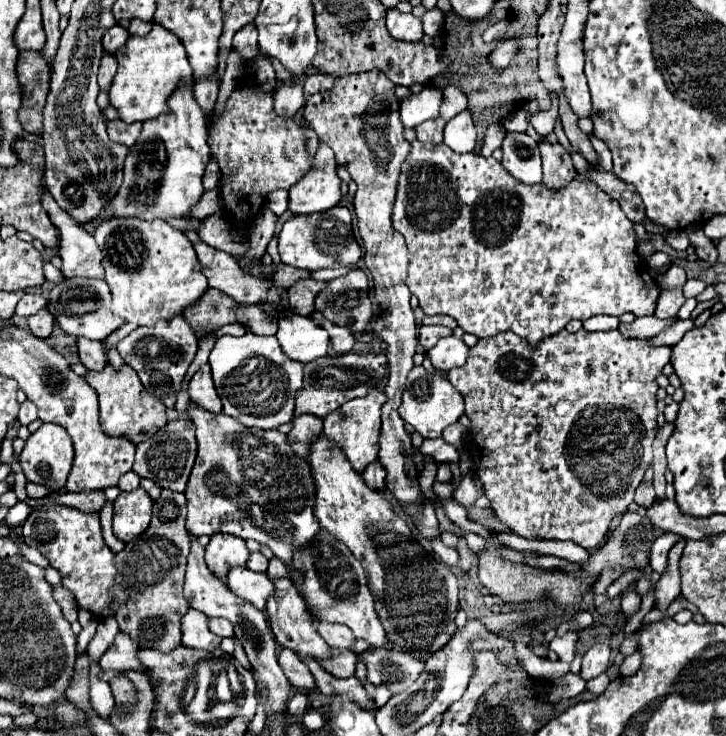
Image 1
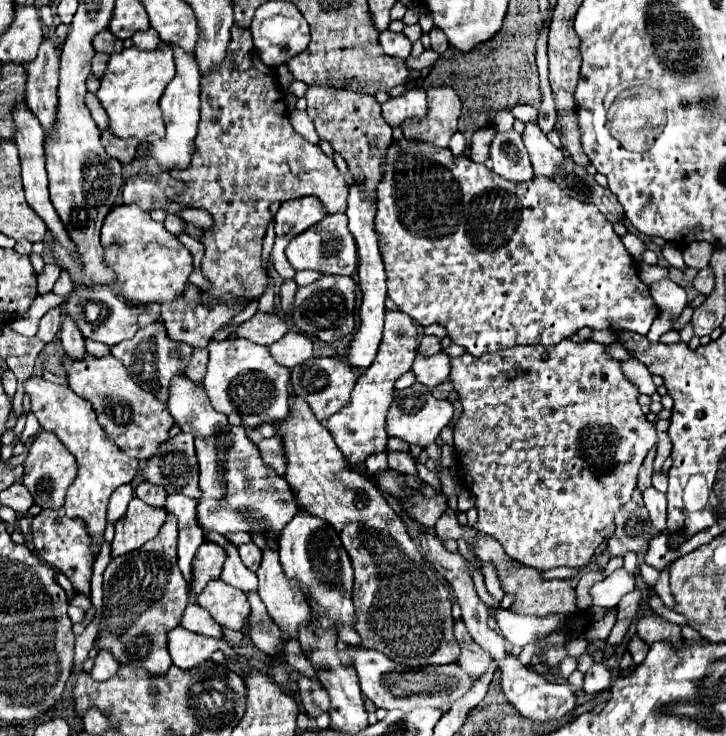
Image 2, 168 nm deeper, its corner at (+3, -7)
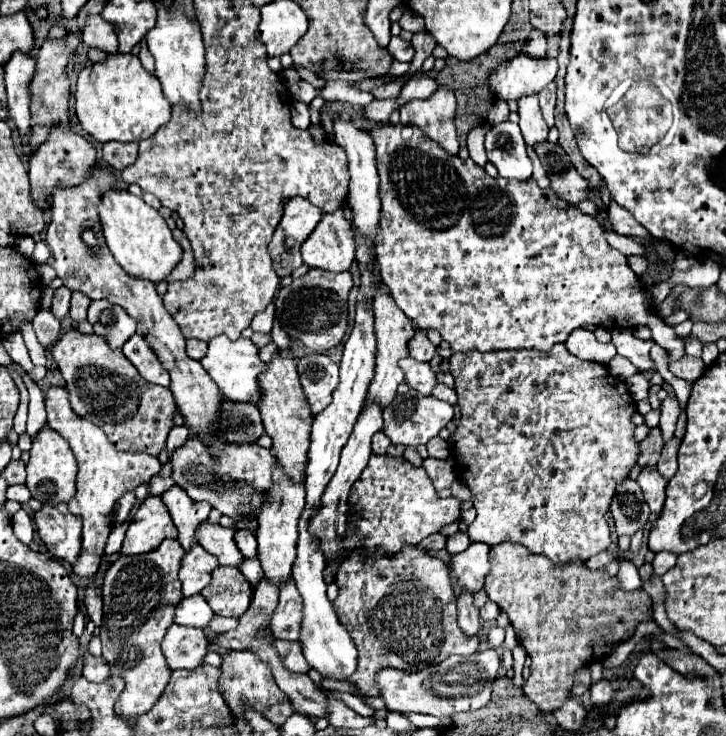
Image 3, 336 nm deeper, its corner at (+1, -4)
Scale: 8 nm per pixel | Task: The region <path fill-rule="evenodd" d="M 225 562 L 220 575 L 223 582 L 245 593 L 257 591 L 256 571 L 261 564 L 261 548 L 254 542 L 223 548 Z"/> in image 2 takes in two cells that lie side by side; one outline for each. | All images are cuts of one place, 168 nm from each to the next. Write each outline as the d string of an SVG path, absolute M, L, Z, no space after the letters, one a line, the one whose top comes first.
M248 542L248 544L240 544L240 546L238 546L238 551L240 559L242 559L246 568L256 573L261 564L261 548L254 542Z
M233 545L223 548L223 550L225 552L225 562L220 575L221 580L245 593L257 591L256 574L246 568L242 559L240 559L238 547Z

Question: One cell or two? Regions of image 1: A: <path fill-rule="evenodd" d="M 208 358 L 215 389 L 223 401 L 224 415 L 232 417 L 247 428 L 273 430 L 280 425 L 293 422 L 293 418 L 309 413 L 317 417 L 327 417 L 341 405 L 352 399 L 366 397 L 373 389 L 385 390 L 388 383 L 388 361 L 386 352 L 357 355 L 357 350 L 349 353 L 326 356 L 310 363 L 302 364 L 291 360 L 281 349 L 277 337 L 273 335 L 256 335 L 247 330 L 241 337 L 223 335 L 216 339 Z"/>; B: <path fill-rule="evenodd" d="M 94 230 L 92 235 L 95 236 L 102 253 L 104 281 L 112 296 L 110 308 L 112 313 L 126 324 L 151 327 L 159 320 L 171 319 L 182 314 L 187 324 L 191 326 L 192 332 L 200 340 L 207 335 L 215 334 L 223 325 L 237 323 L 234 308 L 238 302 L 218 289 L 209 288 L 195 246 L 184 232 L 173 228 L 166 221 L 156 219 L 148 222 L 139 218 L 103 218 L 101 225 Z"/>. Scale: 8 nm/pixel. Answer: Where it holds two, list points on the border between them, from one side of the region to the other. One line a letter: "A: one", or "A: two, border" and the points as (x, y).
A: two, border (304, 364), (302, 386), (295, 394), (294, 399), (294, 413), (296, 415)
B: two, border (208, 287), (202, 297), (182, 314)

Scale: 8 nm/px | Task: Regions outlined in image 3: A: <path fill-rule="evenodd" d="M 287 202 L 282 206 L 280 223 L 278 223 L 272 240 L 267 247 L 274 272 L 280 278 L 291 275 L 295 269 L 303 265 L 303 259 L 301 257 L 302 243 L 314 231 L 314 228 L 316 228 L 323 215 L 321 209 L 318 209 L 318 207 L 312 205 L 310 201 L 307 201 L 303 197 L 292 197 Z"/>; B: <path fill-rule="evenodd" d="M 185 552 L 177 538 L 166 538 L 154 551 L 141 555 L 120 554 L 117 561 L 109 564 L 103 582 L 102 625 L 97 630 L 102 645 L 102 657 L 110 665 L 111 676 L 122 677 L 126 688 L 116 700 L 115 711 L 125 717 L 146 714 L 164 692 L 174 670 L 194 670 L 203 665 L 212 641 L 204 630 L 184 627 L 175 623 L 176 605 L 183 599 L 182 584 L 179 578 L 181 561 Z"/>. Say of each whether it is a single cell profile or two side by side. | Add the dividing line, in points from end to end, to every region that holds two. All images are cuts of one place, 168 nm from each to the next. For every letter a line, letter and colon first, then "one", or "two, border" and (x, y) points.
A: one
B: two, border (174, 621), (165, 631), (160, 644), (165, 661), (172, 670)

